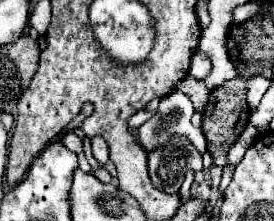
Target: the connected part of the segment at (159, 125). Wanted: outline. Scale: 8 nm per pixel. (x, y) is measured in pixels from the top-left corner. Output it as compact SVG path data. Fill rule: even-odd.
M169 93L161 99L159 111L137 129L139 145L151 153L155 147L167 147L167 139L171 139L171 135L183 135L191 139L199 153L205 153L207 143L203 131L191 125L193 113L195 109L185 93Z

